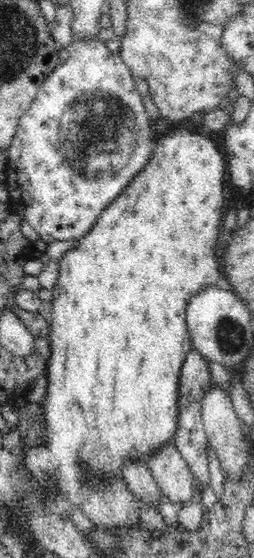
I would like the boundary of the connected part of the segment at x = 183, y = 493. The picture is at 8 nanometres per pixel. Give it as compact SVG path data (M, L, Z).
M171 440L163 444L163 448L155 450L147 461L162 493L174 505L181 507L193 498L190 468Z

